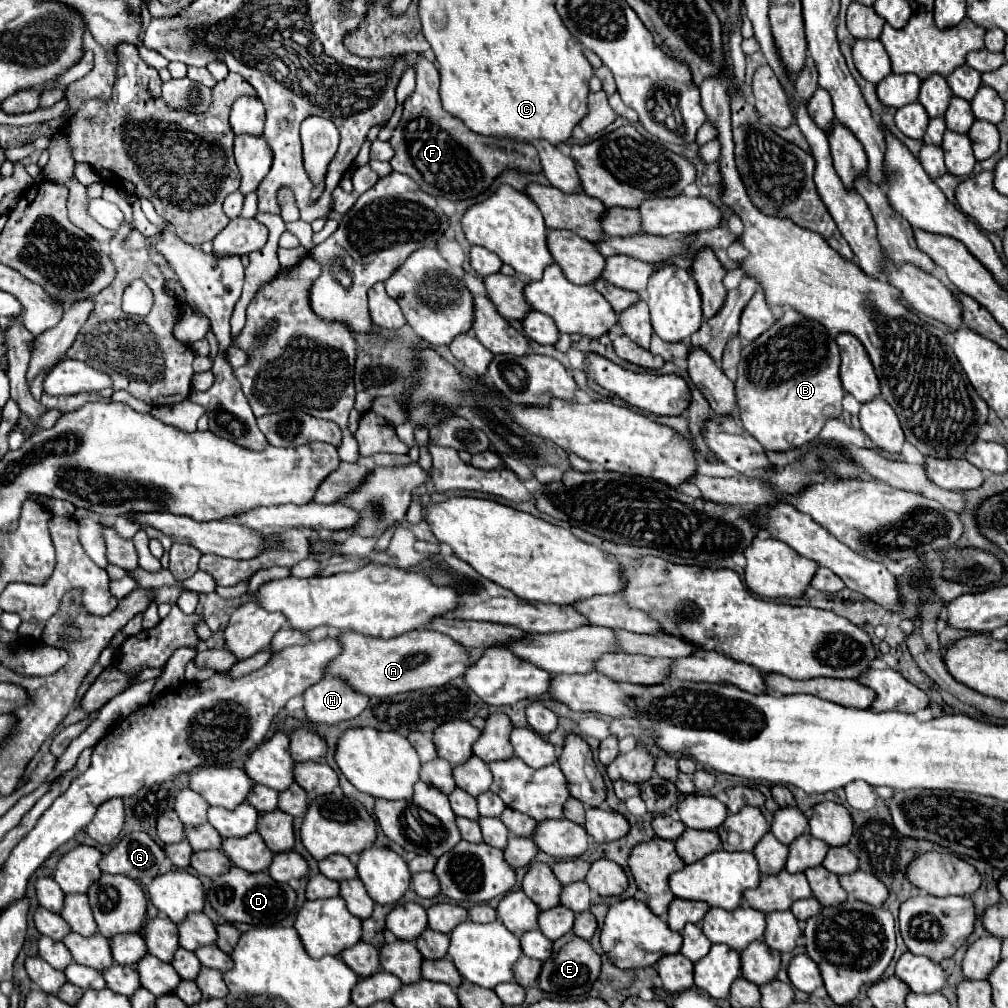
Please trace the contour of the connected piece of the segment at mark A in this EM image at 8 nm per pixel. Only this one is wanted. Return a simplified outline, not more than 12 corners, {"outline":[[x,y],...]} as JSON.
{"outline":[[434,630],[342,632],[328,676],[376,698],[442,686],[472,664]]}

